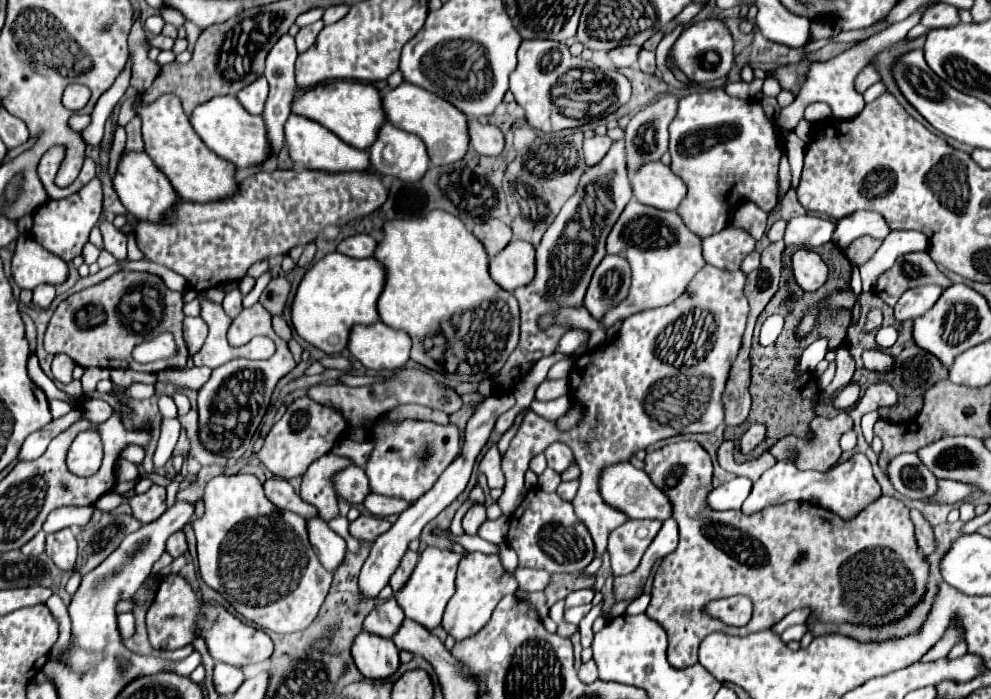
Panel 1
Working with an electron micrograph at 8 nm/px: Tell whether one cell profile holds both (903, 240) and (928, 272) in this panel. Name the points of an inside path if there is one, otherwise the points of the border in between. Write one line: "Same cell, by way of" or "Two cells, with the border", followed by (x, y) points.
Two cells, with the border (874, 290), (878, 277), (888, 269), (891, 269), (900, 255), (927, 251)

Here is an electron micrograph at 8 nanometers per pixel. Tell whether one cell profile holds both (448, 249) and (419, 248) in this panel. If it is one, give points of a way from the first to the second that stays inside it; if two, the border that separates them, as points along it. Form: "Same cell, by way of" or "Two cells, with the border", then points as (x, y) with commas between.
Same cell, by way of (434, 241)

